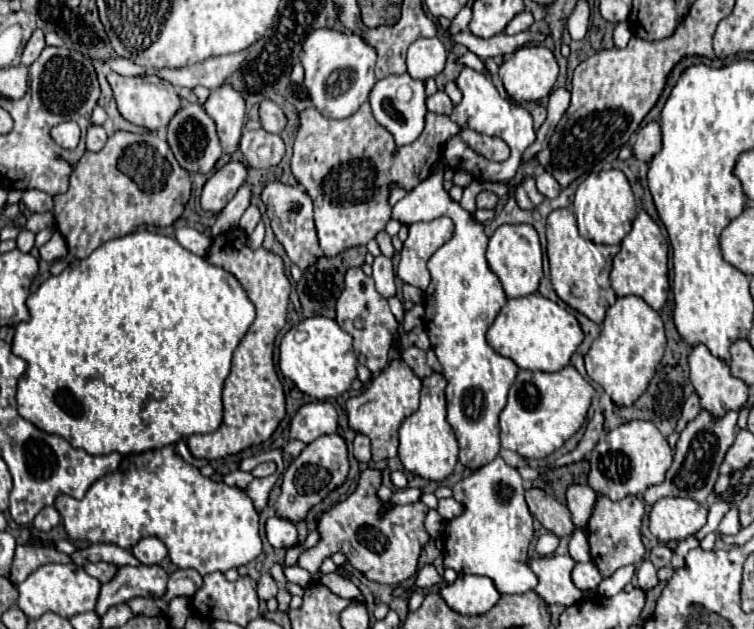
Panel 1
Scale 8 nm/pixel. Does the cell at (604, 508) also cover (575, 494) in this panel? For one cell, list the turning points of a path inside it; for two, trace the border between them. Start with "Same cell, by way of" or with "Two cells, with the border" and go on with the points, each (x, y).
Two cells, with the border (585, 530), (592, 509), (594, 508), (594, 503), (597, 499), (597, 494)

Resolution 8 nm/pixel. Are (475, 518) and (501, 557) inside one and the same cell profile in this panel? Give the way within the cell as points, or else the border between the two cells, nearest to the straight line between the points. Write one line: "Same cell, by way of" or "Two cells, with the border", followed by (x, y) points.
Same cell, by way of (483, 540)

